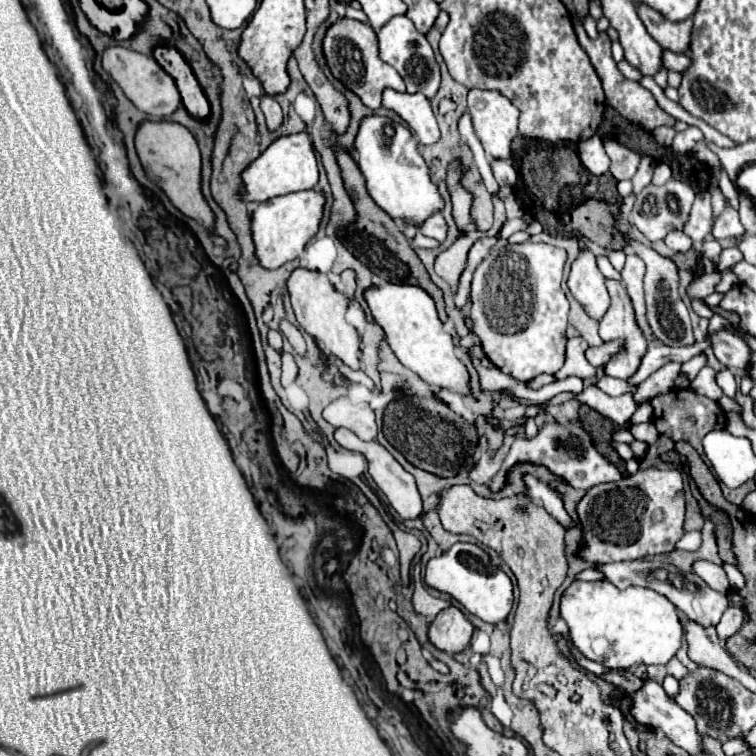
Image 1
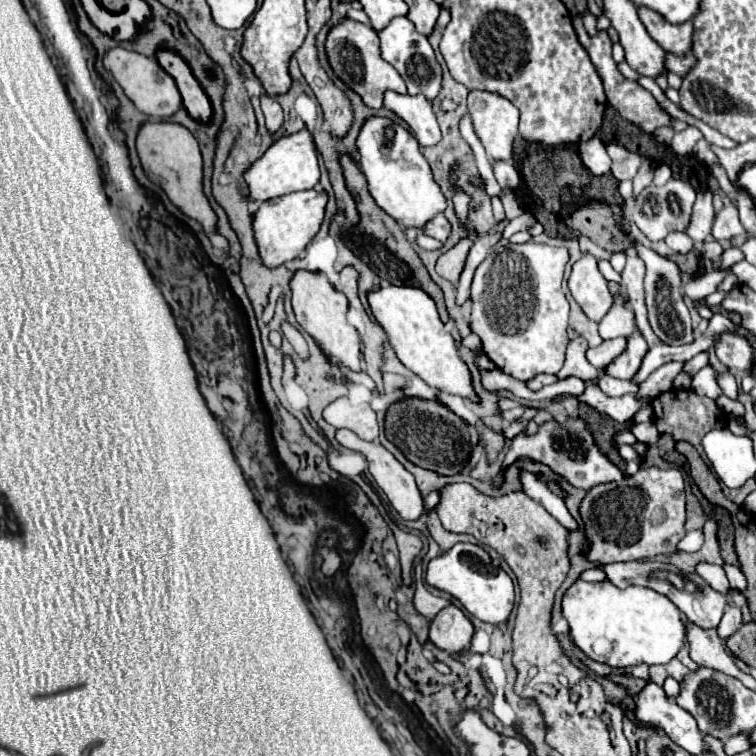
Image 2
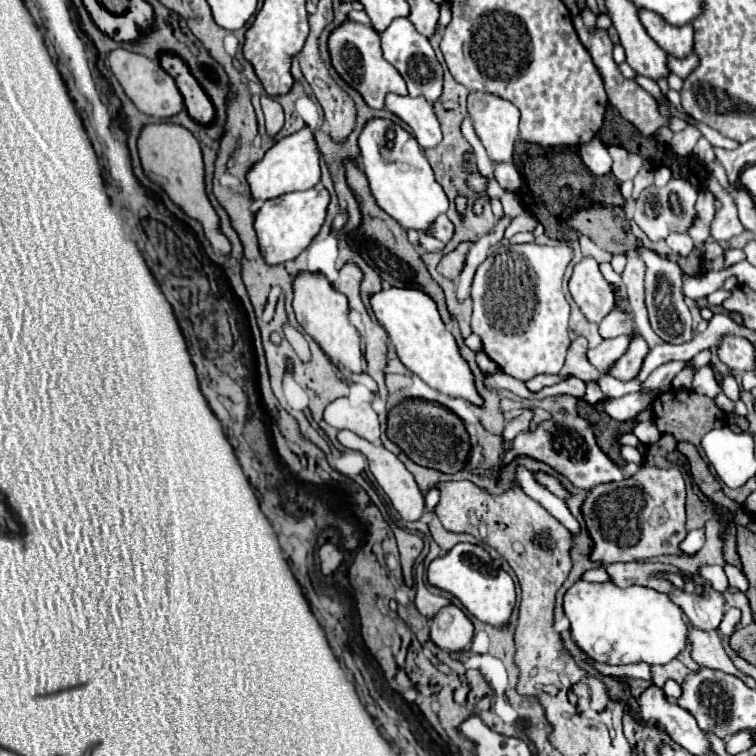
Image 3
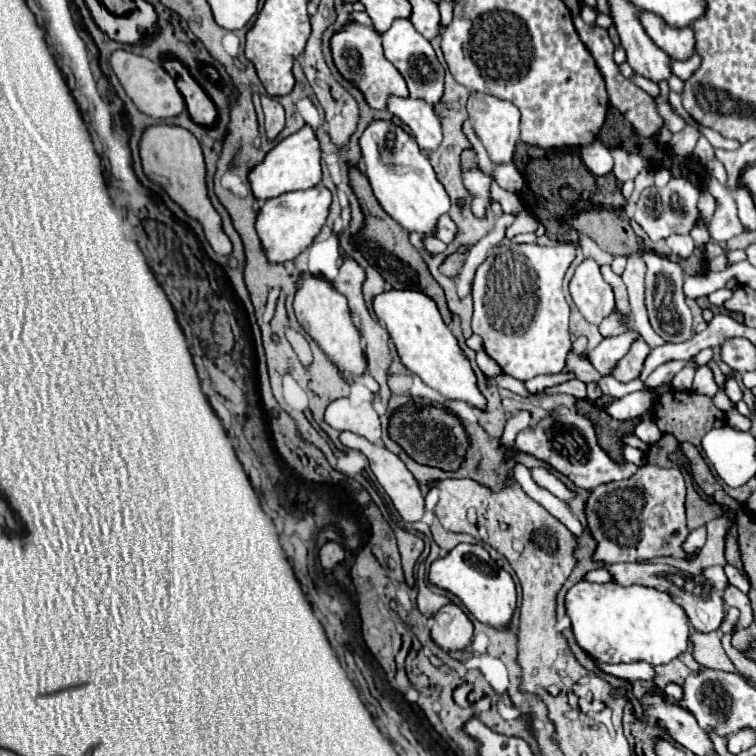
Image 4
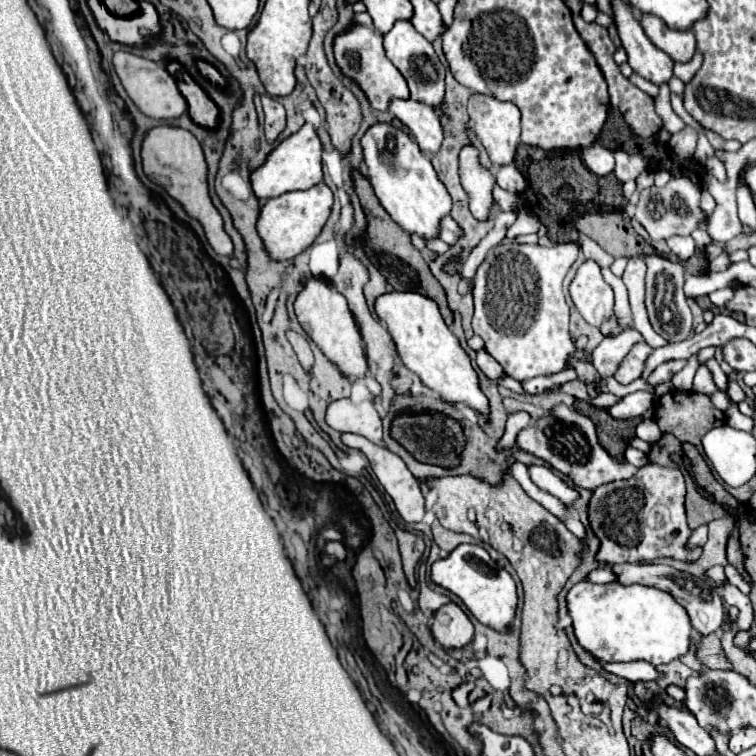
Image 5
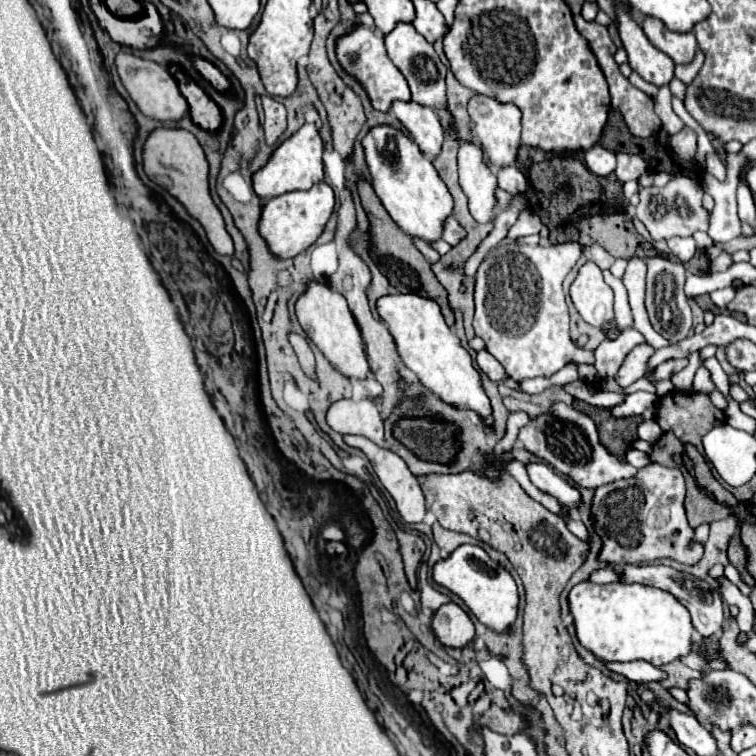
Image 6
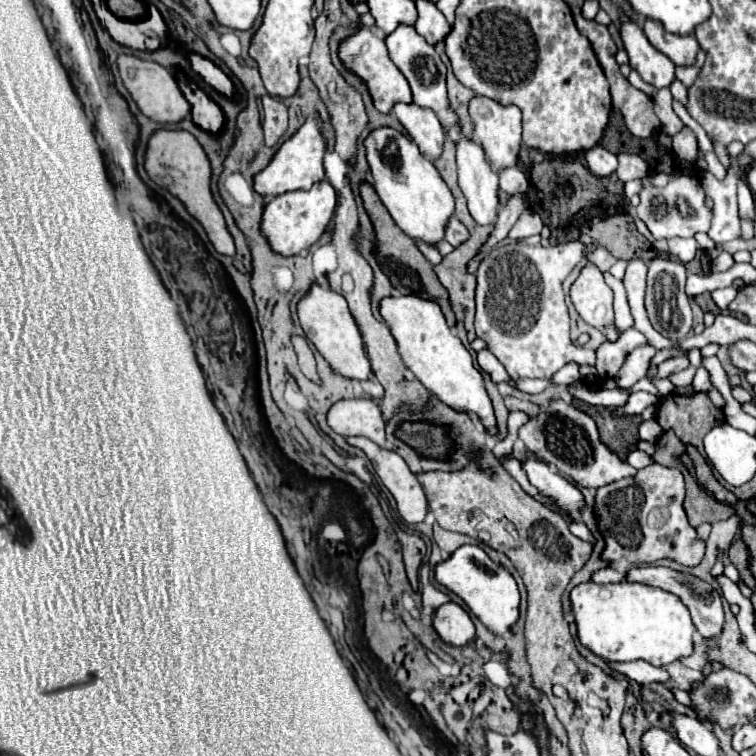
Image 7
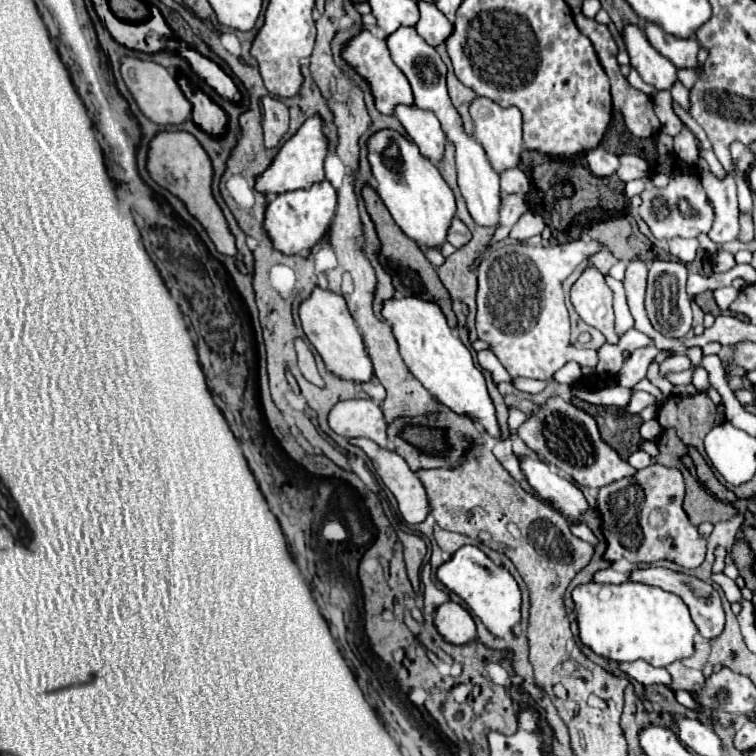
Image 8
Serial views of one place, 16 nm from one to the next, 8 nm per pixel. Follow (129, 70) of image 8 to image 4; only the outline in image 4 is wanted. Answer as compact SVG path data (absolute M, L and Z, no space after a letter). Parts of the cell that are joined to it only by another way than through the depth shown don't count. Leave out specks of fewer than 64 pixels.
M116 50L110 58L110 64L112 64L118 80L122 82L126 94L132 98L136 108L140 112L144 112L146 116L156 118L156 120L168 120L168 118L180 116L186 110L184 98L182 98L180 90L176 88L174 78L164 70L162 64L152 62L152 60L138 56L138 54L126 52L126 50Z

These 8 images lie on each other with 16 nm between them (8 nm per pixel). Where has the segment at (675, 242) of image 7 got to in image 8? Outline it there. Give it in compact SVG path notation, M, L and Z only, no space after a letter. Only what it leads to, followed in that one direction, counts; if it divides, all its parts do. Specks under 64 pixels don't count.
M672 238L670 240L670 254L676 256L684 264L688 264L696 258L698 248L700 248L700 244L694 238Z

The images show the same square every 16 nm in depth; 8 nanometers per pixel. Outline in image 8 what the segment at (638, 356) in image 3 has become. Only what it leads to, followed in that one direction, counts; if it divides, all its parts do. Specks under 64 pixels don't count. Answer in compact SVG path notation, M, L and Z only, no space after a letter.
M648 346L648 348L640 348L640 350L634 350L630 360L624 362L622 370L618 372L618 384L620 386L626 386L626 388L634 388L644 376L646 376L646 370L648 370L648 364L656 358L656 354L660 354L662 350L656 348L656 346Z

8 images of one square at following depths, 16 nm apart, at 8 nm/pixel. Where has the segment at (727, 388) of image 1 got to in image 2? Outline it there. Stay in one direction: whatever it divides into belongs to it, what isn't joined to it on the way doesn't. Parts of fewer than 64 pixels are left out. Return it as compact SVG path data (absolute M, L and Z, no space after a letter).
M724 372L724 374L718 374L718 384L722 388L722 392L732 398L732 400L738 400L738 384L734 380L734 376L730 372Z

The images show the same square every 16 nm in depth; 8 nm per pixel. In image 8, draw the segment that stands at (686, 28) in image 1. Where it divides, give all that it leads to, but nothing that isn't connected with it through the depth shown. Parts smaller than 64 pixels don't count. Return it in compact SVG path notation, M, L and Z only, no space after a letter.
M652 22L646 24L646 38L676 68L696 68L698 74L702 72L702 66L696 60L696 54L698 54L700 46L698 46L698 42L694 38L670 36L670 34L666 34L662 28L658 28Z

